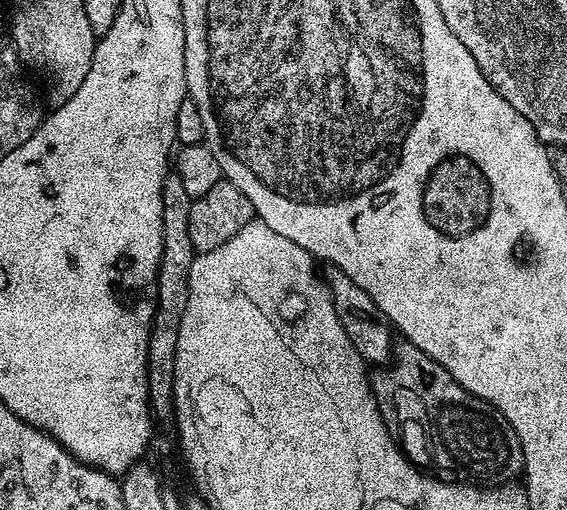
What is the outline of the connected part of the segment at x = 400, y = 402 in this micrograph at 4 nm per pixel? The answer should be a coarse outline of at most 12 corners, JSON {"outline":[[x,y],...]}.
{"outline":[[407,340],[371,381],[414,466],[509,484],[515,428]]}

